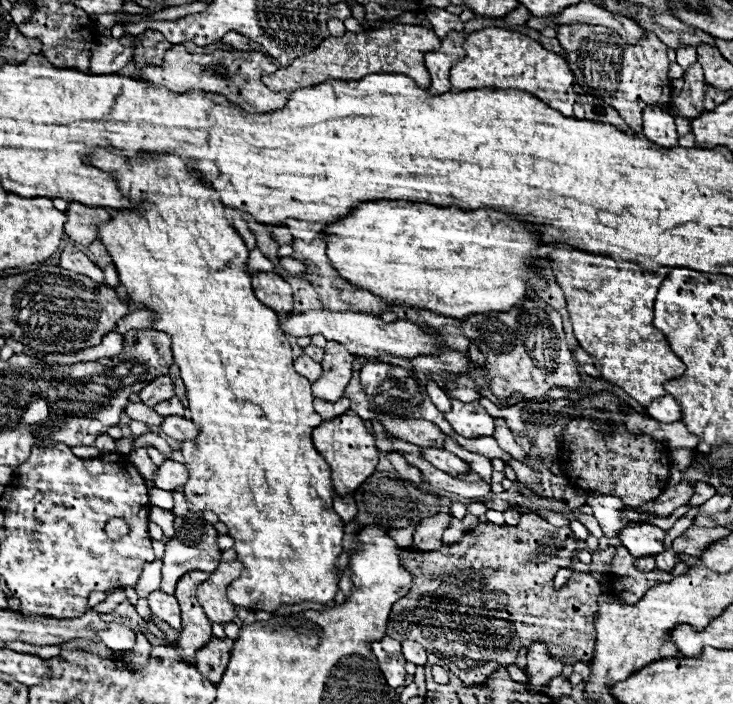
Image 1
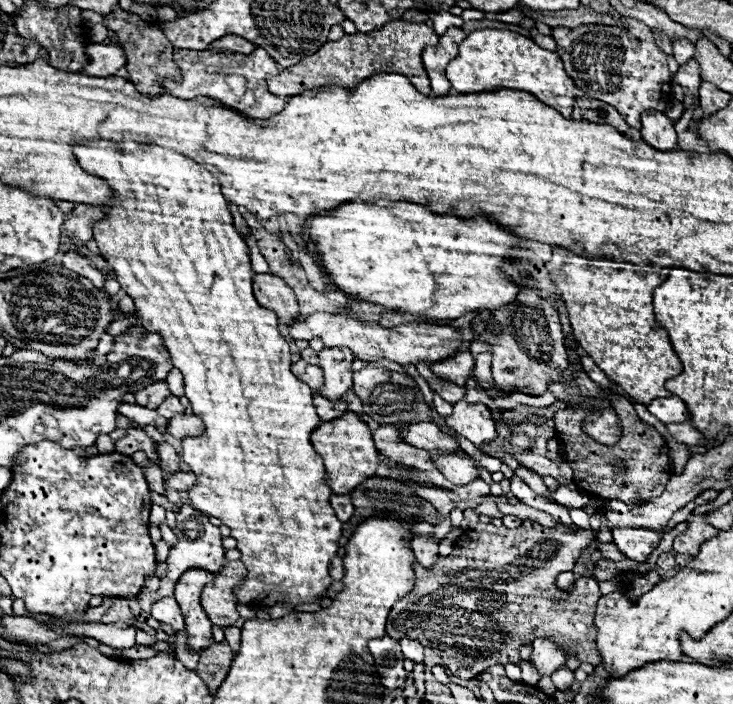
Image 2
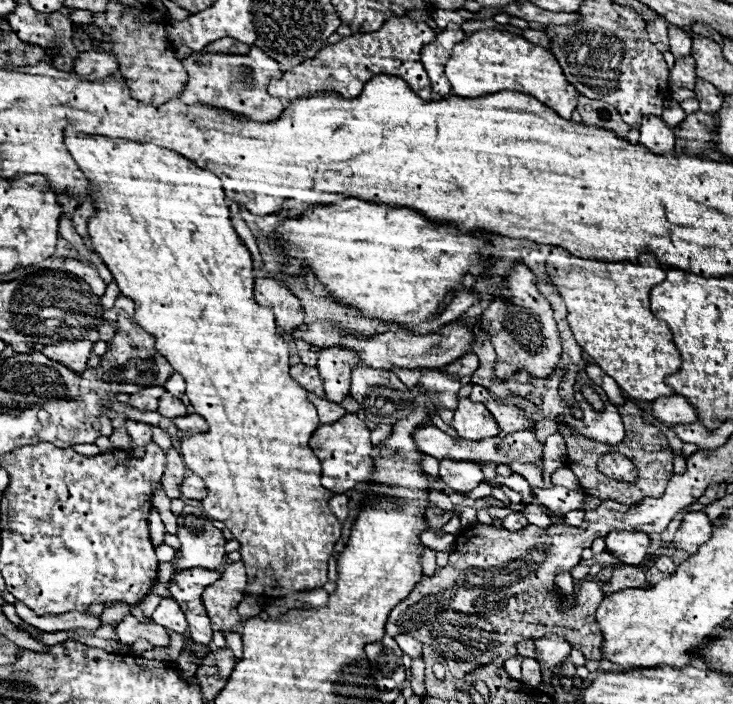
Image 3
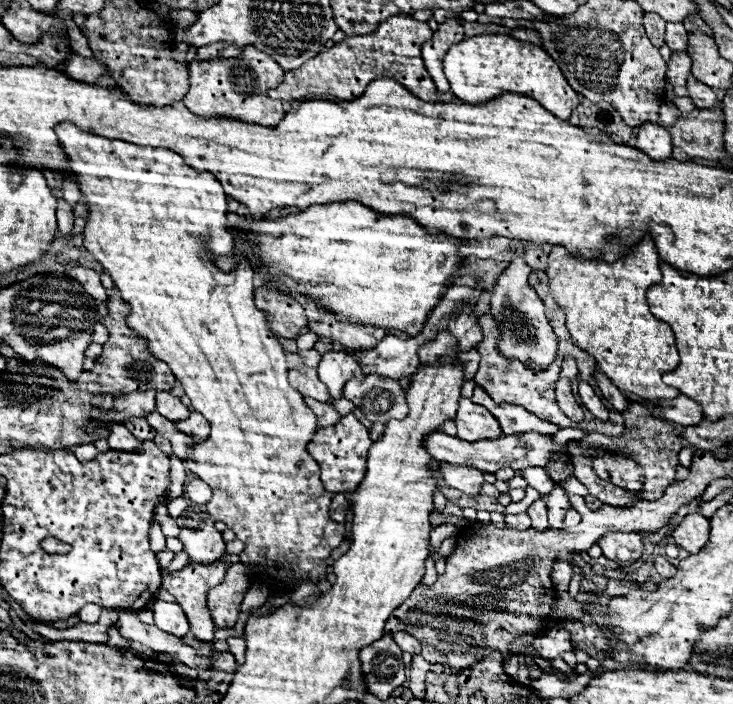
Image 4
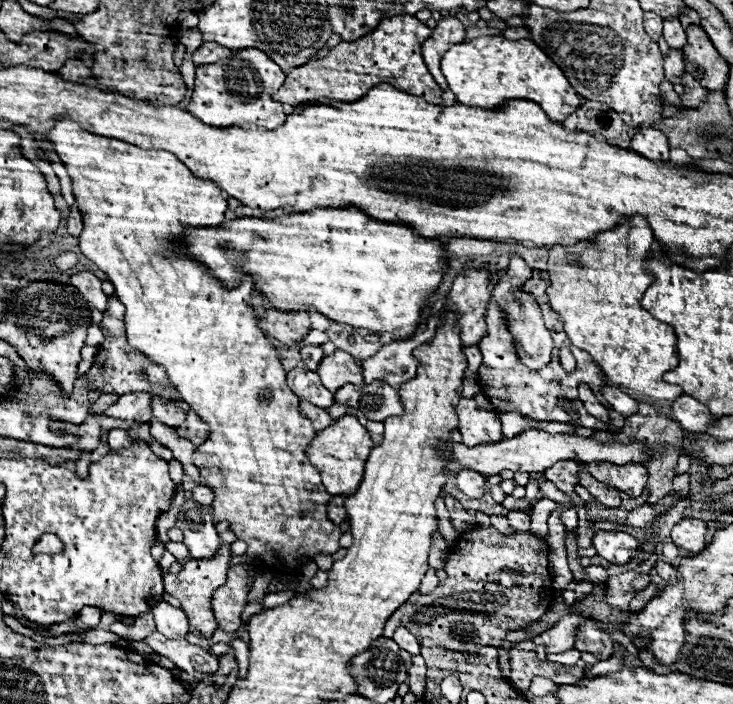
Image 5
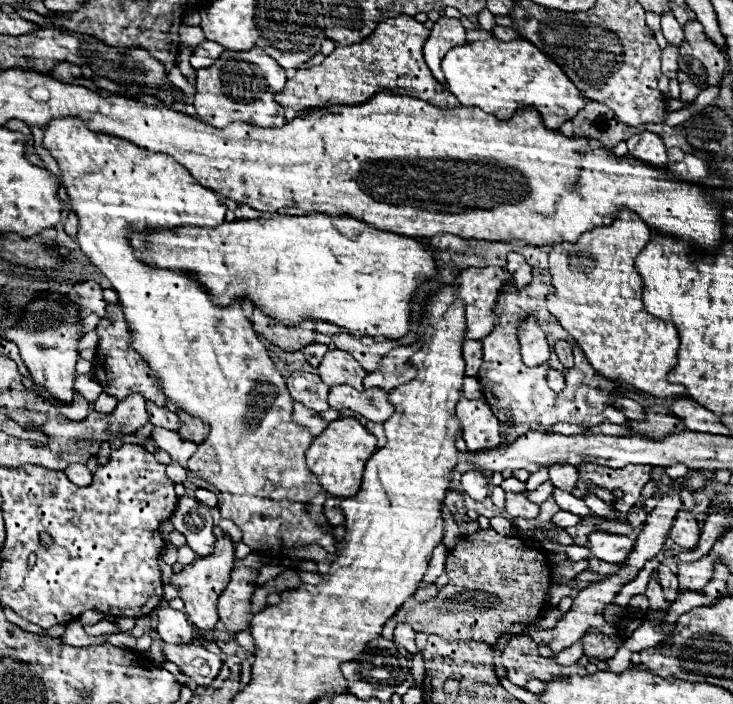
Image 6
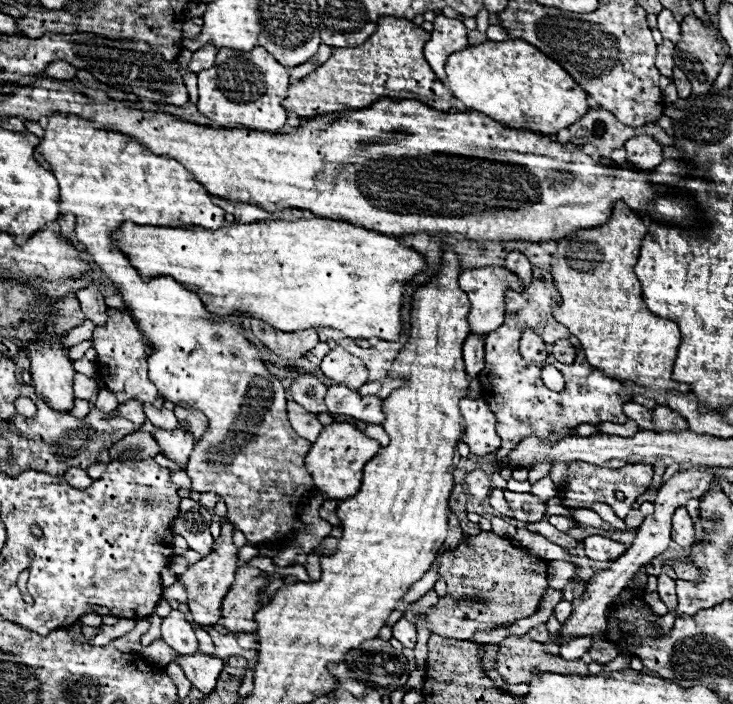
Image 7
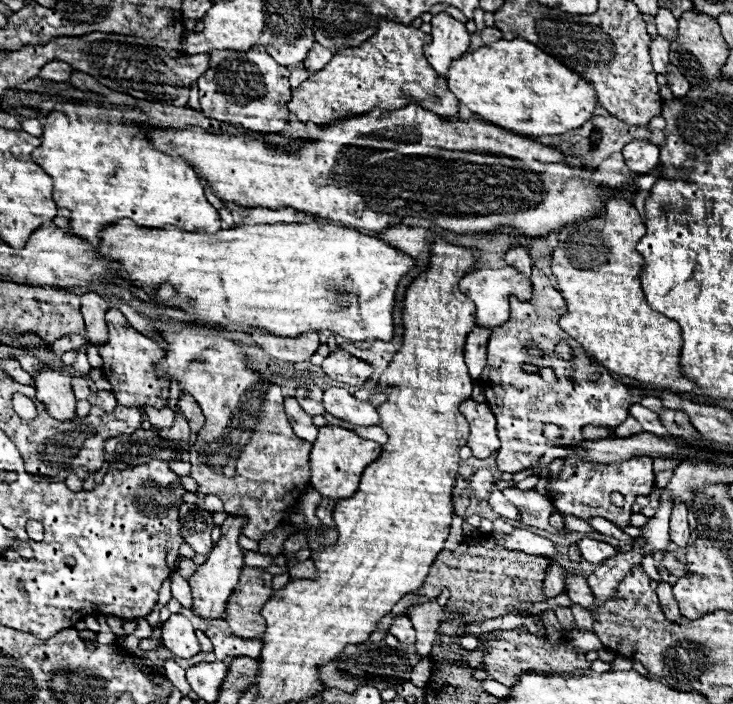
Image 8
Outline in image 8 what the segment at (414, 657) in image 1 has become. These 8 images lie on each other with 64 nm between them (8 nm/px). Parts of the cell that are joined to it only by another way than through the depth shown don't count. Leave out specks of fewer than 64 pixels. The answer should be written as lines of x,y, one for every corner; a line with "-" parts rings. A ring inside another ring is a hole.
396,616
388,632
394,634
406,646
412,646
416,642
416,630
414,630
414,626
412,626
408,616

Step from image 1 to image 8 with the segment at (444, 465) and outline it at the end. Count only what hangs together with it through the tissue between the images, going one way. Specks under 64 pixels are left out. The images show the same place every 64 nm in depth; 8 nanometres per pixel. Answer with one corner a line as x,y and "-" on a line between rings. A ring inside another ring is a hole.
476,470
470,478
470,488
478,498
488,498
492,486
494,486
494,476
490,470

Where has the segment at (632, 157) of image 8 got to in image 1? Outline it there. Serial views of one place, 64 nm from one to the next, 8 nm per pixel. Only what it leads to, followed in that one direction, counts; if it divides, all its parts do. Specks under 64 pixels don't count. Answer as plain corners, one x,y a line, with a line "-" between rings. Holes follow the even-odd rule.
648,106
642,112
644,116
644,136
652,140
658,146
676,146
678,134
676,134
676,124
674,116
664,112
660,106

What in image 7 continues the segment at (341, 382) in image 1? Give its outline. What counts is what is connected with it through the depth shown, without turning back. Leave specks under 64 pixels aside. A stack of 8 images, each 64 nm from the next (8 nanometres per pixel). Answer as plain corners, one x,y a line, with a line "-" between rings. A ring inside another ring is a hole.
336,346
324,356
320,370
328,380
334,380
336,384
344,384
352,390
358,390
368,380
368,370
364,362
360,358
350,356
340,346

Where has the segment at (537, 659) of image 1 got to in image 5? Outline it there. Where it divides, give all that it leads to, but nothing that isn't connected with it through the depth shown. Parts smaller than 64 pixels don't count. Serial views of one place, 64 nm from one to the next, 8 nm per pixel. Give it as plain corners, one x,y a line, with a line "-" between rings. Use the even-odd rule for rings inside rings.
570,614
564,616
562,620
558,620
550,630
538,634
534,638
534,644
540,644
546,648
548,654
560,654
566,652
570,648
574,648
574,640
576,640
576,628
582,624
582,618

